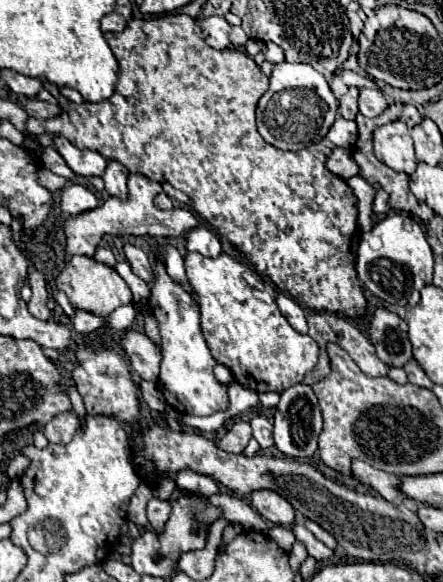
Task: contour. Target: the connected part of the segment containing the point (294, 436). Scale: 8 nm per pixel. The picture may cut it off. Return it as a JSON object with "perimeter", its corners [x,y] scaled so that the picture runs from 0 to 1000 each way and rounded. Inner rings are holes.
{"perimeter":[[[664,660],[632,680],[619,708],[619,759],[623,770],[655,787],[700,787],[718,773],[718,749],[727,742],[727,708],[704,663]]]}

